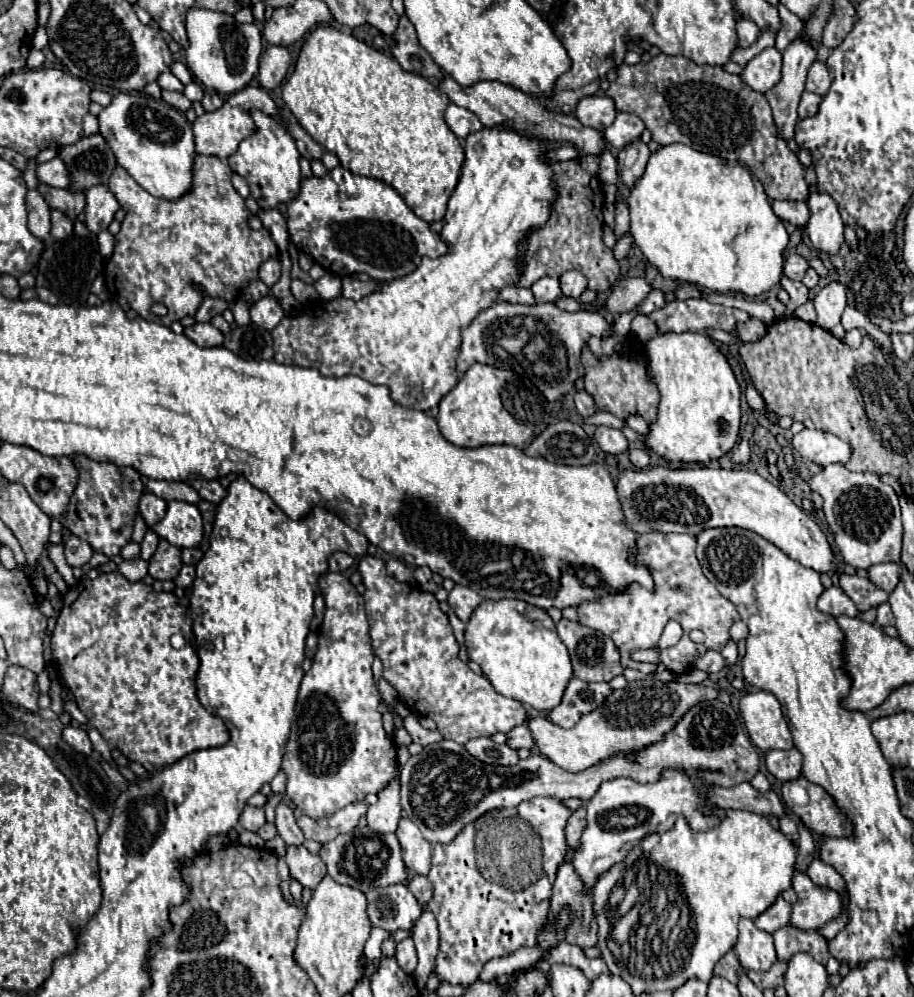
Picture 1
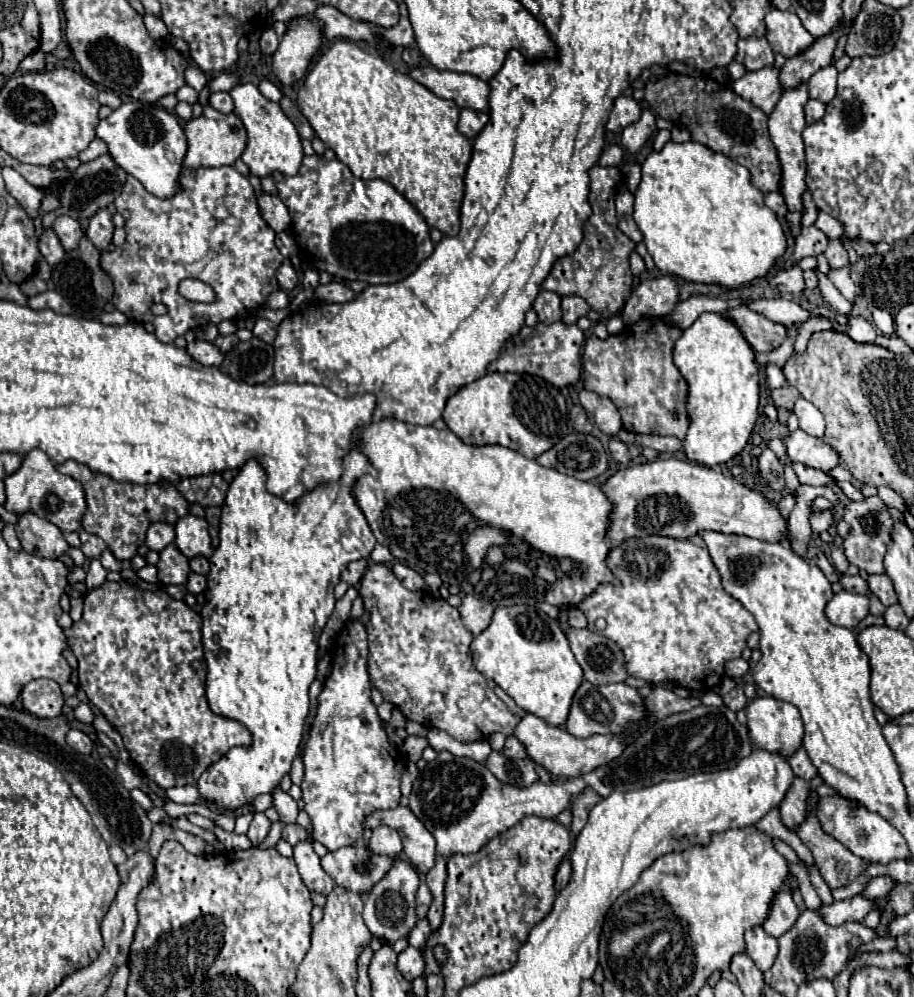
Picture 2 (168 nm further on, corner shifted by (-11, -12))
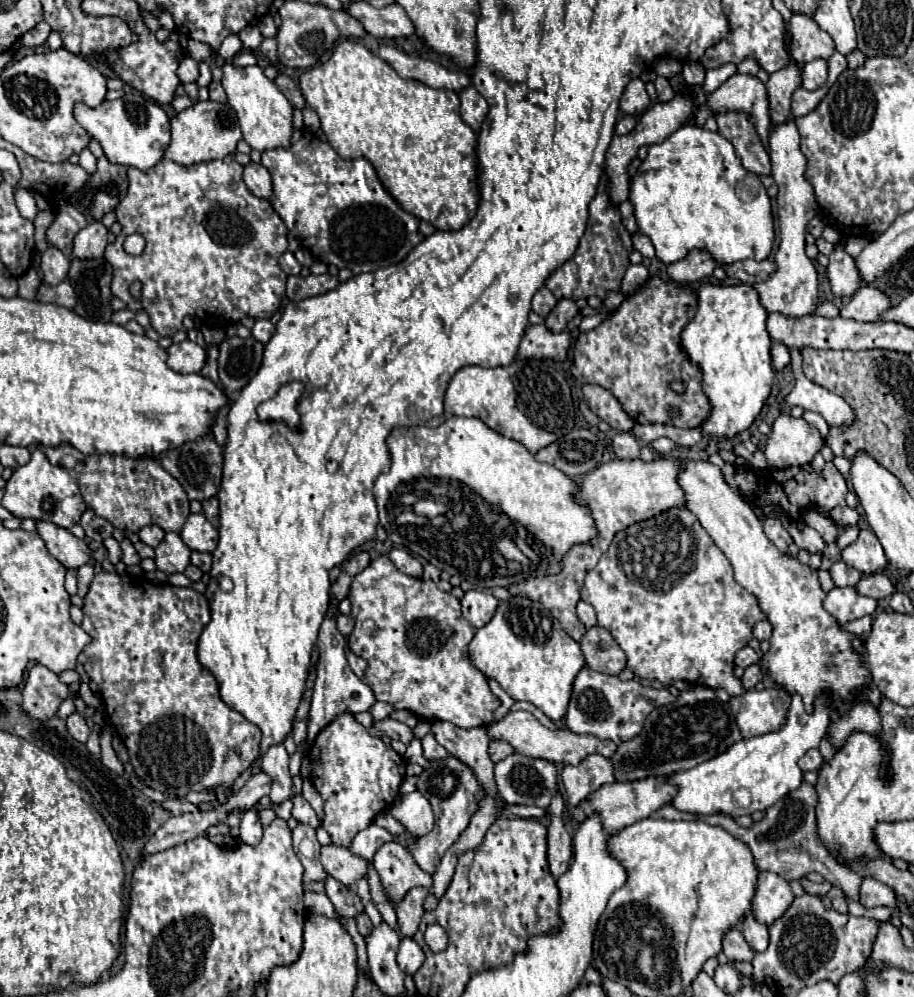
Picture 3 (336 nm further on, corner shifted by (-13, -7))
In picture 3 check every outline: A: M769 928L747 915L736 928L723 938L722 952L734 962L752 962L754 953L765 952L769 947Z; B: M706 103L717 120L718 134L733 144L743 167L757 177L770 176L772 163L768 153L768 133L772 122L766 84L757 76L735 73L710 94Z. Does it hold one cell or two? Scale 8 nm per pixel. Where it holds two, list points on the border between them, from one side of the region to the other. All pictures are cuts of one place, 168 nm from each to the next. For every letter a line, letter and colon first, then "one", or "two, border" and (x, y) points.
A: two, border (739, 926), (744, 940), (754, 952)
B: two, border (713, 113), (727, 110), (744, 111), (750, 117), (762, 144), (767, 149)

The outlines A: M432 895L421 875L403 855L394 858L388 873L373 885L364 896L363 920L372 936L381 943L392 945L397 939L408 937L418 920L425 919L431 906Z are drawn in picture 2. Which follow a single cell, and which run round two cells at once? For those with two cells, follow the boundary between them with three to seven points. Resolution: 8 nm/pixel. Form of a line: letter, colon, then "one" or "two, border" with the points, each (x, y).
A: two, border (421, 879), (414, 899), (414, 912), (417, 920)

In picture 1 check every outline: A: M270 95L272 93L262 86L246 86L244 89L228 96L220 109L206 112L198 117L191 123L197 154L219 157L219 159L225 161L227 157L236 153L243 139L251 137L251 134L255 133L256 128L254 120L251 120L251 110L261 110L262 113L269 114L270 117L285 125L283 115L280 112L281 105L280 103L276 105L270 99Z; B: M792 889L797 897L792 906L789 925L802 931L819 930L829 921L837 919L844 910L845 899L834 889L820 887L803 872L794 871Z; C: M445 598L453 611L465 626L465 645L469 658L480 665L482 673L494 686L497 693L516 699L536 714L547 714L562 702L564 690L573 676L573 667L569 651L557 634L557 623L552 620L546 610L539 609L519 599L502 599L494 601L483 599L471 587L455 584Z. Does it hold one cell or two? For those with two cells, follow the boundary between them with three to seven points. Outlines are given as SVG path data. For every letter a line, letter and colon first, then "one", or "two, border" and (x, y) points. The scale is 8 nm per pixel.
A: one
B: one
C: two, border (483, 600), (471, 613), (467, 624)

